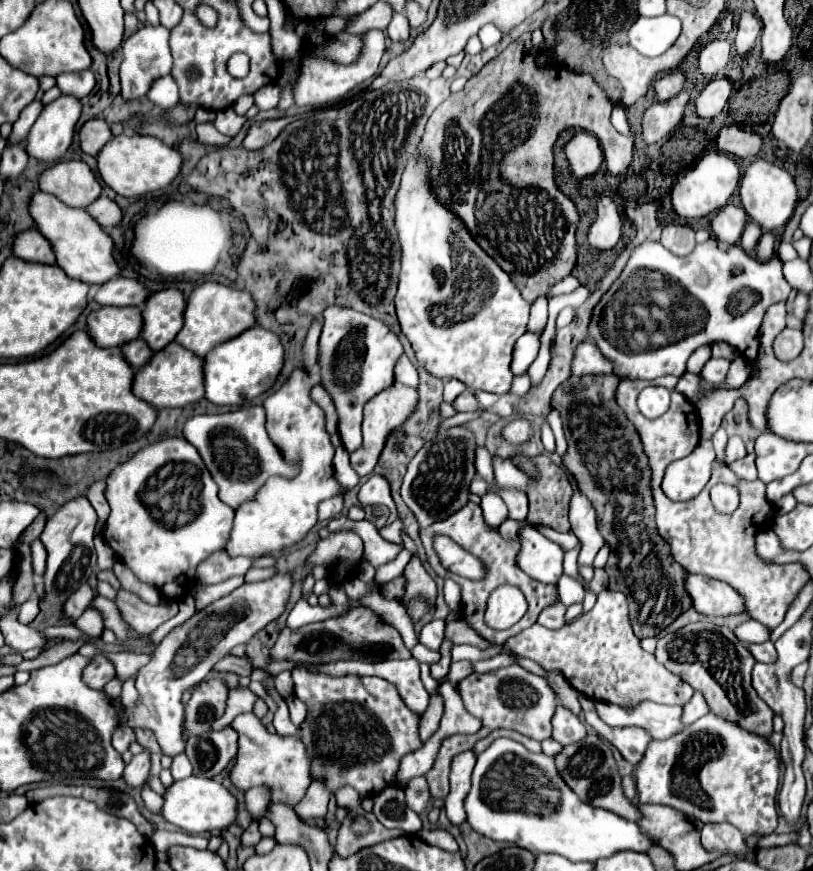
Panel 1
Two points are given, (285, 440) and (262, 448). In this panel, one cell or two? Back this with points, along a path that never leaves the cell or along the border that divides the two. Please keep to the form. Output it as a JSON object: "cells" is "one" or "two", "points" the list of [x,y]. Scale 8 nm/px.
{"cells":"two","points":[[249,501],[254,500],[257,491],[271,477],[295,478],[299,474],[298,463],[290,462],[270,438],[266,430],[267,416],[261,403]]}

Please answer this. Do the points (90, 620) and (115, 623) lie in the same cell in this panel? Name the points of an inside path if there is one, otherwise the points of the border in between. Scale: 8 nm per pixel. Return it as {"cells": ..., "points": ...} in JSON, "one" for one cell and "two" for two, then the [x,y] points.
{"cells":"two","points":[[92,604],[98,610],[102,611],[105,629]]}

